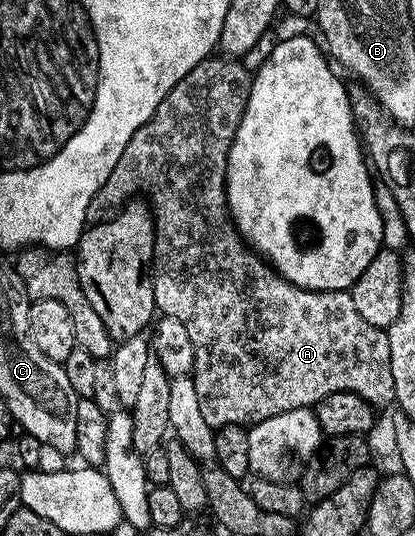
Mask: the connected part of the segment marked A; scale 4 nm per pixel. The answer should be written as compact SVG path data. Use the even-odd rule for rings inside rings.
M212 56L201 60L201 64L197 64L197 68L189 71L167 93L165 100L161 100L157 112L153 112L151 119L145 124L141 124L141 128L137 128L137 132L133 132L133 140L129 140L129 144L125 144L125 152L121 152L121 160L117 160L113 172L109 172L109 180L105 180L105 184L101 184L97 196L93 196L93 200L89 204L88 219L103 220L114 215L124 203L138 195L135 193L139 189L151 194L149 202L153 207L155 220L155 261L153 263L155 304L162 315L169 315L185 325L185 332L188 333L194 350L194 368L191 377L194 380L197 396L201 400L201 416L205 416L205 420L211 427L252 426L281 411L293 411L299 407L314 407L326 394L337 391L351 391L354 394L360 394L366 402L376 408L392 405L395 402L395 389L393 388L393 368L389 356L389 340L386 329L361 320L361 312L357 312L357 308L353 308L353 300L348 291L302 290L301 287L294 286L289 279L281 277L266 258L252 250L244 242L242 234L235 229L235 224L231 220L231 209L227 206L227 161L229 160L229 150L237 136L237 128L241 124L241 116L245 112L245 104L249 100L253 77L252 71L250 69L247 71L239 62L242 61L231 56Z

